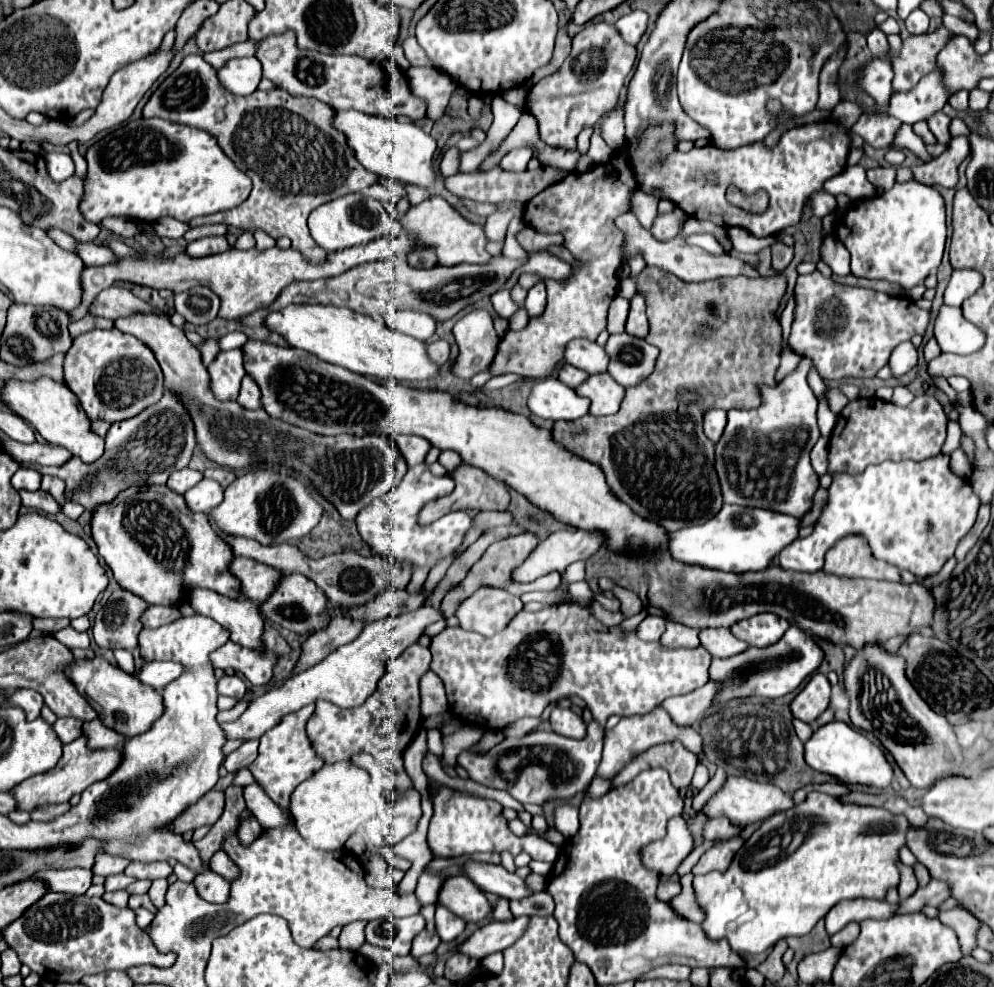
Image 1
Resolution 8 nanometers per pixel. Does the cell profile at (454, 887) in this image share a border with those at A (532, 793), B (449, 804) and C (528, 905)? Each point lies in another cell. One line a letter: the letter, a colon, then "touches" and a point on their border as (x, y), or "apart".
A: apart
B: apart
C: apart

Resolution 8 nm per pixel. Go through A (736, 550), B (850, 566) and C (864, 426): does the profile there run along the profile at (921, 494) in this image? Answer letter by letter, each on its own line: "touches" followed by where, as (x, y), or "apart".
A: touches (787, 544)
B: touches (870, 550)
C: touches (883, 462)

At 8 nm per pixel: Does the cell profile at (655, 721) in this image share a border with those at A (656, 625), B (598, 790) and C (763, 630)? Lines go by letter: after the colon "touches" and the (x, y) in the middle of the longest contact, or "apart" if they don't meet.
A: apart
B: touches (603, 778)
C: apart

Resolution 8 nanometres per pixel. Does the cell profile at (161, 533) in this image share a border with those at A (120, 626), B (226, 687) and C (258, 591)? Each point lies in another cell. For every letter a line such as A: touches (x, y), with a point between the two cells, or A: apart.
A: touches (136, 594)
B: apart
C: touches (234, 576)

